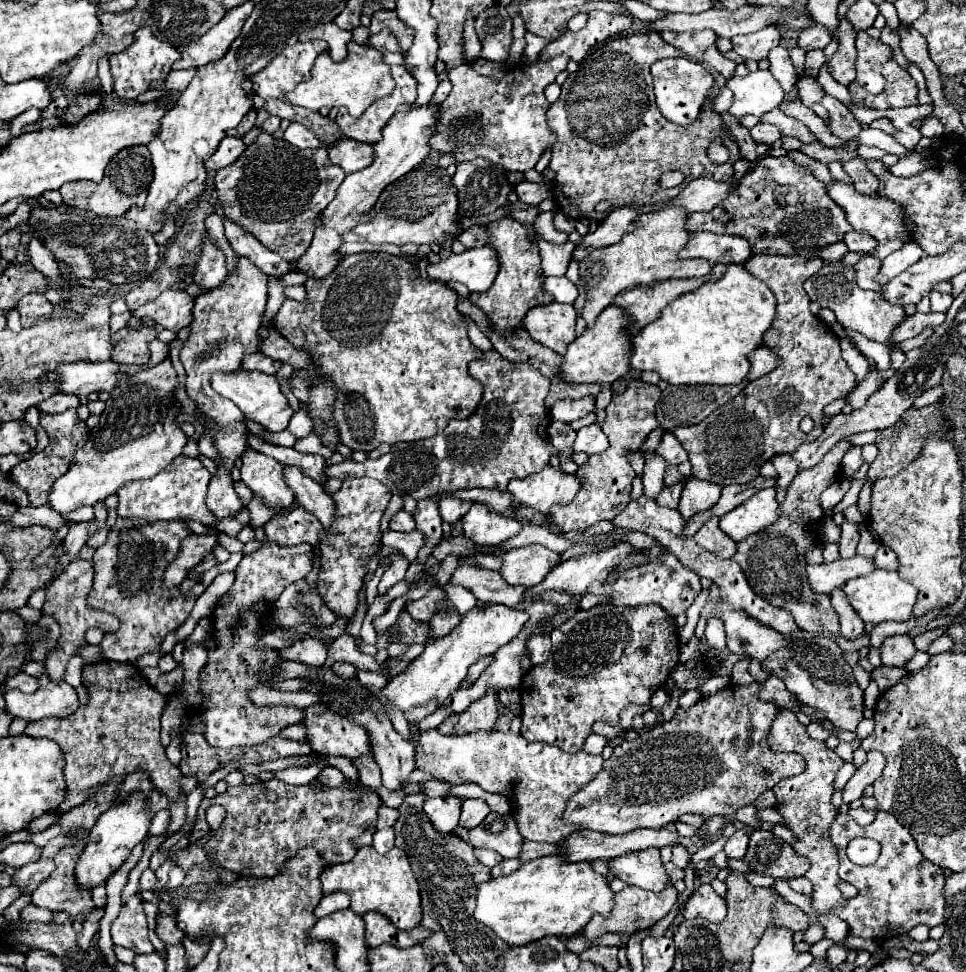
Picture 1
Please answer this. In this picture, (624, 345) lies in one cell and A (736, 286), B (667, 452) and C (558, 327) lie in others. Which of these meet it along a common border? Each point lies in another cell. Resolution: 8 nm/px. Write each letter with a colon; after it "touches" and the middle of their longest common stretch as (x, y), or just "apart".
A: touches (630, 352)
B: apart
C: touches (568, 345)

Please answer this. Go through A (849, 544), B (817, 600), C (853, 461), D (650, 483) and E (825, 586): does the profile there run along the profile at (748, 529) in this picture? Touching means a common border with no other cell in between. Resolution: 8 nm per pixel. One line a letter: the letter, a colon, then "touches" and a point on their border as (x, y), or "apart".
A: apart
B: touches (775, 518)
C: apart
D: apart
E: apart

